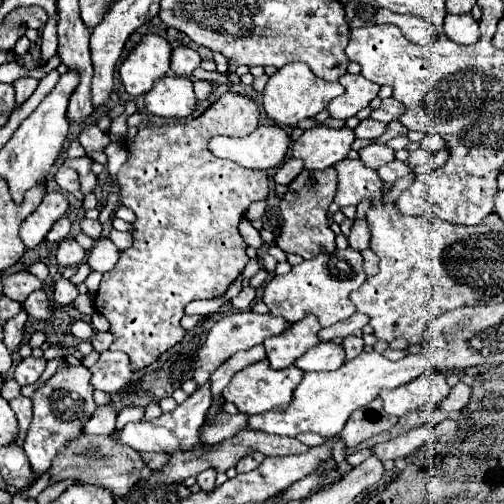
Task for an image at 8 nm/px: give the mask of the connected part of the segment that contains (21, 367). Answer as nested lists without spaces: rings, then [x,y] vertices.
[[[28,356],[28,358],[20,360],[18,366],[14,368],[14,380],[16,380],[20,386],[34,384],[34,382],[38,382],[38,378],[42,376],[44,368],[46,368],[46,360],[44,360],[44,358]]]

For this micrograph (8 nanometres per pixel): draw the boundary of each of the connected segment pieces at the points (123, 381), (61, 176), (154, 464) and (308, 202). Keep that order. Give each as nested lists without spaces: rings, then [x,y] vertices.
[[[104,350],[98,362],[90,368],[90,372],[92,372],[90,384],[96,390],[102,390],[110,396],[116,394],[120,388],[124,388],[132,378],[128,356],[124,352],[112,352],[112,350]]]
[[[60,166],[60,170],[56,172],[56,182],[62,190],[66,192],[74,192],[80,188],[80,182],[78,182],[78,174],[76,170],[68,168],[68,166]]]
[[[139,452],[139,454],[142,456],[150,471],[160,469],[169,462],[169,457],[166,454],[156,452],[154,452],[154,456],[149,456],[146,452]]]
[[[302,170],[300,176],[288,186],[286,196],[280,202],[280,212],[282,212],[282,232],[276,238],[278,248],[284,252],[294,252],[300,254],[302,258],[314,258],[318,252],[332,252],[336,250],[336,235],[328,226],[328,206],[334,200],[336,192],[336,170]]]

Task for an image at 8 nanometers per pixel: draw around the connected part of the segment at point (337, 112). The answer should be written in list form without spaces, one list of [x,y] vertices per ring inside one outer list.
[[[346,72],[344,76],[338,78],[338,82],[346,88],[346,92],[328,104],[330,116],[338,118],[338,120],[348,120],[348,118],[356,116],[362,108],[366,108],[370,104],[372,98],[376,98],[376,94],[380,90],[378,84],[366,80],[362,74]]]

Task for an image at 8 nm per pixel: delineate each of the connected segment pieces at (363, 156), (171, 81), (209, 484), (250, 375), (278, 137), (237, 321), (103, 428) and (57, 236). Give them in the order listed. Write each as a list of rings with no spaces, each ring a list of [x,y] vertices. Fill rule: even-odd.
[[[374,142],[374,144],[370,144],[370,146],[366,146],[366,148],[360,150],[360,160],[362,160],[364,166],[376,170],[382,164],[394,160],[394,150],[388,148],[388,146],[384,146],[384,144],[376,144]]]
[[[164,76],[144,96],[146,110],[162,118],[188,118],[196,108],[194,84],[190,78]]]
[[[206,470],[202,474],[198,474],[198,486],[204,490],[204,492],[212,492],[214,490],[214,480],[216,480],[216,470]]]
[[[262,360],[262,362],[256,362],[252,366],[246,366],[244,370],[236,372],[222,394],[224,394],[226,402],[236,404],[236,408],[240,412],[262,414],[272,408],[286,408],[286,404],[292,400],[292,392],[296,390],[296,384],[300,384],[302,376],[304,376],[304,372],[298,370],[296,366],[286,368],[286,370],[274,370],[268,364],[268,360]]]
[[[258,126],[252,136],[230,138],[226,142],[226,158],[250,168],[270,170],[284,162],[290,138],[278,126]]]
[[[236,312],[230,314],[222,320],[218,320],[212,330],[208,332],[206,342],[202,344],[202,348],[198,350],[198,358],[194,364],[194,380],[198,386],[202,386],[204,382],[208,382],[208,378],[212,376],[212,372],[224,364],[232,354],[236,354],[238,350],[248,350],[256,344],[262,344],[266,338],[276,336],[280,332],[284,332],[288,328],[288,322],[280,316],[272,316],[272,314],[256,314],[256,312]]]
[[[110,404],[100,406],[100,408],[96,408],[96,412],[88,420],[88,424],[84,424],[84,434],[112,434],[114,424],[116,424],[116,414],[114,414],[112,406]]]
[[[62,216],[62,218],[52,226],[52,230],[48,232],[46,242],[60,242],[60,240],[64,240],[64,238],[70,234],[70,230],[72,230],[70,220],[68,220],[66,216]]]

